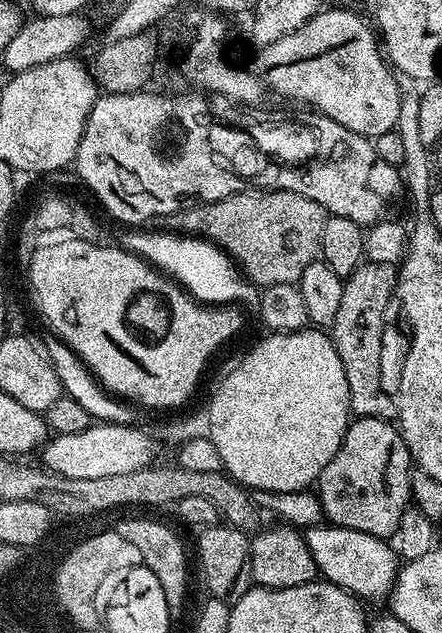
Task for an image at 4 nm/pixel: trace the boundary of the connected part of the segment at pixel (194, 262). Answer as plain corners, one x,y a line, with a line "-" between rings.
126,229
119,235
117,246
134,253
151,265
177,281
195,300
202,304
234,305
244,303
257,306
260,300
259,288
243,275
233,258
210,241
189,234
176,234
169,231
162,233
142,233
140,229

